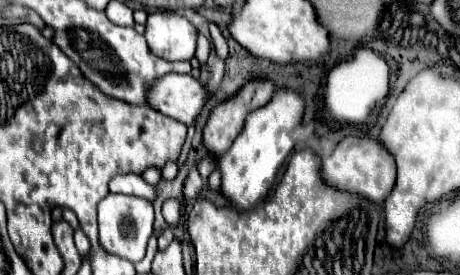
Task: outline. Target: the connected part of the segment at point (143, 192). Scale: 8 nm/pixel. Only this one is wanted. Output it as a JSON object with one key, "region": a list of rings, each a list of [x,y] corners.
{"region":[[[116,175],[112,181],[110,181],[110,191],[120,191],[120,193],[126,193],[126,195],[140,195],[140,197],[146,197],[146,199],[154,199],[156,197],[156,189],[152,185],[148,185],[140,175]]]}

